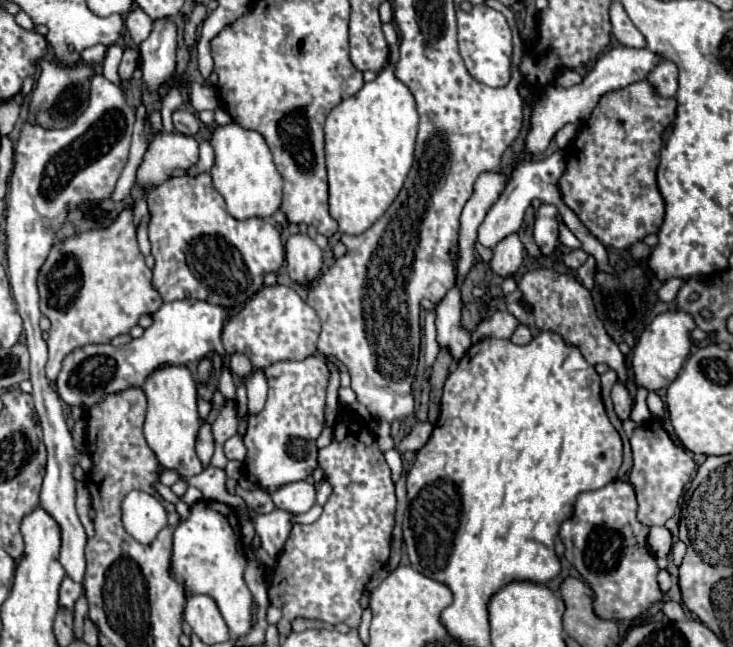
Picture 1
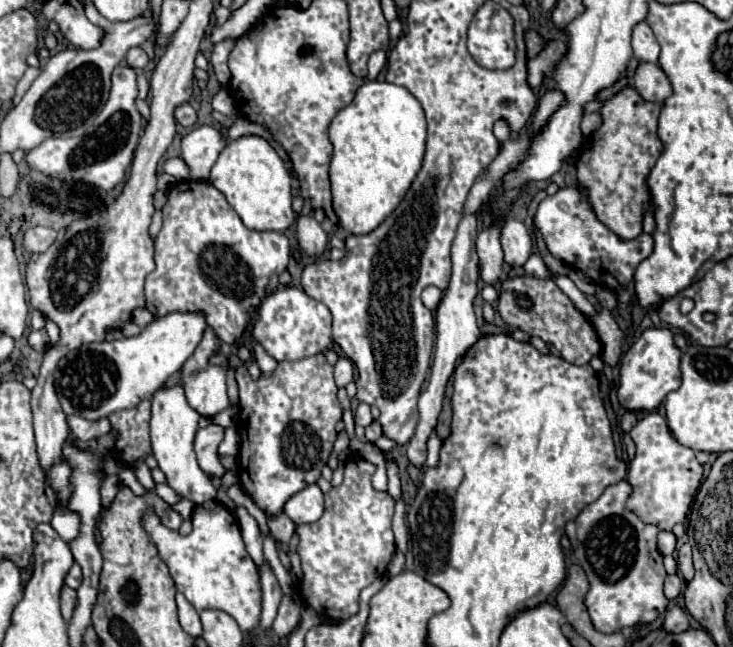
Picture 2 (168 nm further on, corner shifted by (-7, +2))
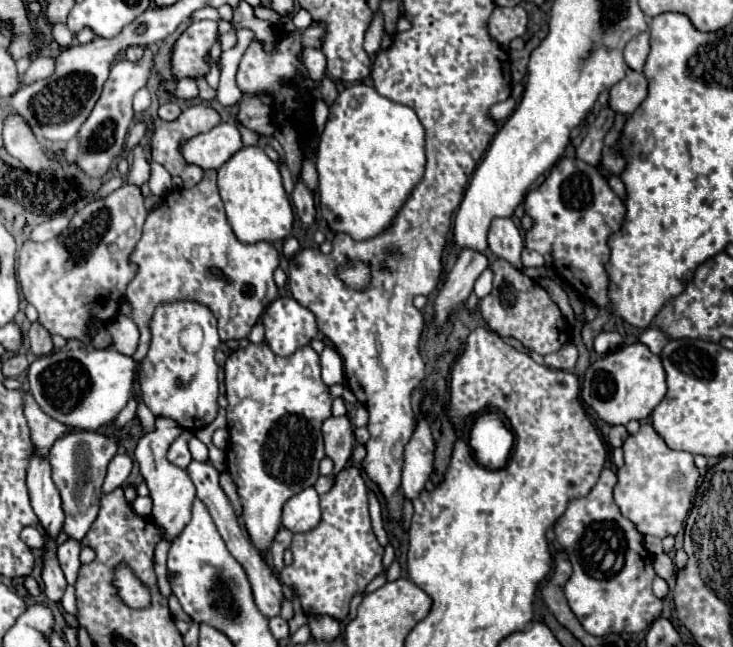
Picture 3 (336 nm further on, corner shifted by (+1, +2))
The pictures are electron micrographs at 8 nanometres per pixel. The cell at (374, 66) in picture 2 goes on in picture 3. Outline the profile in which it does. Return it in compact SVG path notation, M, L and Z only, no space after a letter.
M377 11L377 13L373 13L373 19L371 19L371 25L369 25L367 33L365 33L365 43L363 43L363 49L365 49L371 57L375 57L375 53L379 51L383 33L385 33L385 27L383 27L383 13Z

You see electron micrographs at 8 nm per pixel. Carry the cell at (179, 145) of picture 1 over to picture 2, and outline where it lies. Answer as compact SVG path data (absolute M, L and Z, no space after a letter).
M199 127L181 139L181 158L191 169L191 179L207 181L209 169L215 165L225 139L215 127Z

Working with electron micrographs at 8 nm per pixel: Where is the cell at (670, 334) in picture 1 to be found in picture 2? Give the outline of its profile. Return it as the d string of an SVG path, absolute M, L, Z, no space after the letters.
M651 327L631 345L621 359L619 379L619 403L629 411L653 411L673 389L681 385L681 349L673 341L673 333L667 327Z

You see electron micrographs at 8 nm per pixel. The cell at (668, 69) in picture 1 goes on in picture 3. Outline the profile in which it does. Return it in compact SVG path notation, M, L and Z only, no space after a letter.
M627 69L625 77L609 89L609 107L615 113L629 115L633 113L633 109L637 109L637 105L641 105L645 93L647 93L647 85L643 73L633 73L631 69Z

